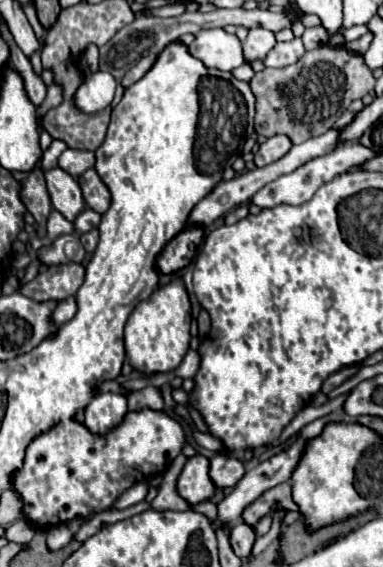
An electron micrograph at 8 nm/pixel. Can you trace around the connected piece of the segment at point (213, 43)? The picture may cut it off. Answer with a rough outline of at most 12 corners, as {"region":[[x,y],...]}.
{"region":[[199,31],[189,45],[205,67],[233,71],[243,65],[237,35]]}

